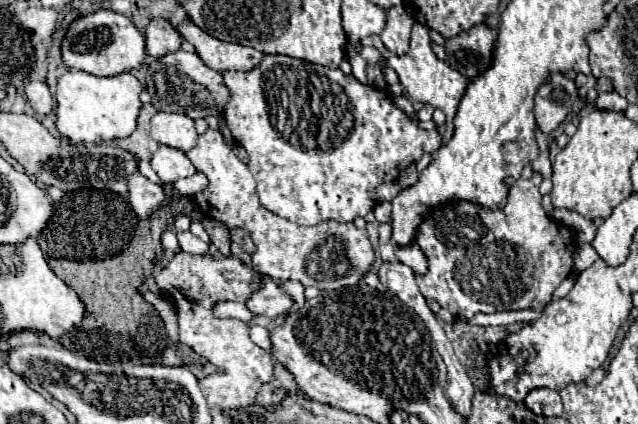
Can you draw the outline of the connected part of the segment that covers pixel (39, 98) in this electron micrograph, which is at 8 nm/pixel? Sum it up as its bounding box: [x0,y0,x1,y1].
[25,81,53,119]

